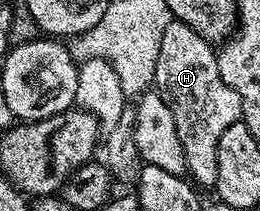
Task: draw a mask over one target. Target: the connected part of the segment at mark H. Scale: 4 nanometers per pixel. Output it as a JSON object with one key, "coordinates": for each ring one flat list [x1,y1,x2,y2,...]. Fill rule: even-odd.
{"coordinates":[[171,20,160,40,160,56,156,56,152,86,164,104,168,104,172,120,176,120,176,136,180,136,180,148,184,148,186,174,199,187,213,188,220,136,224,136,224,131,232,128,232,124,236,124,242,116,240,96,236,96,236,92,224,84,224,76,220,76,215,47,204,40,204,36,192,32,188,24]]}

